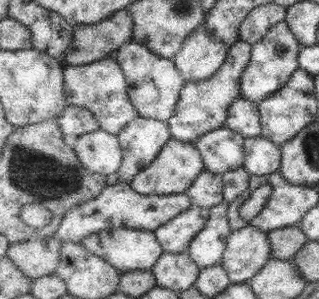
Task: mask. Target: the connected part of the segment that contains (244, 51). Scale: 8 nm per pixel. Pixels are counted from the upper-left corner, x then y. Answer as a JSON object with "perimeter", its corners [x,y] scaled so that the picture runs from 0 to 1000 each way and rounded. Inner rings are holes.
{"perimeter":[[[752,130],[721,157],[702,217],[661,261],[636,274],[589,274],[580,284],[567,308],[561,351],[552,361],[552,385],[527,405],[539,462],[611,478],[639,448],[705,418],[724,351],[762,321],[755,264],[765,234],[787,207],[790,167],[793,147]]]}

